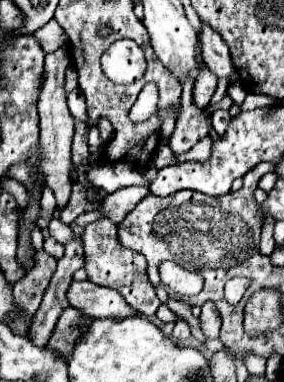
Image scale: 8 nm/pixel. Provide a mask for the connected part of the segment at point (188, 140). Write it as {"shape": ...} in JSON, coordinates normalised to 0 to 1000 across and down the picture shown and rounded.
{"shape":[[[641,215],[641,298],[592,377],[620,403],[662,398],[704,361],[732,356],[746,340],[739,298],[718,283],[683,277],[676,236],[683,225],[669,225],[669,215]]]}

